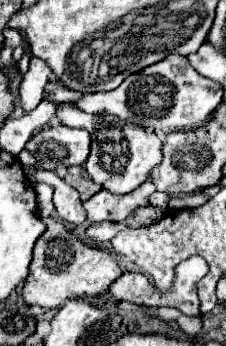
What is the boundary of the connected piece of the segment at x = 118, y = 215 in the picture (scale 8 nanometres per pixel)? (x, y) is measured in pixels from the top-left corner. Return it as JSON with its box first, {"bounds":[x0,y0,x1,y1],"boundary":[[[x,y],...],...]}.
{"bounds":[84,180,156,222],"boundary":[[[146,180],[134,192],[128,192],[128,194],[122,194],[122,196],[100,190],[88,202],[84,202],[86,218],[88,218],[88,222],[102,222],[102,220],[106,220],[106,222],[124,222],[138,208],[150,204],[148,196],[154,190],[156,188],[154,188],[154,184],[150,180]]]}

